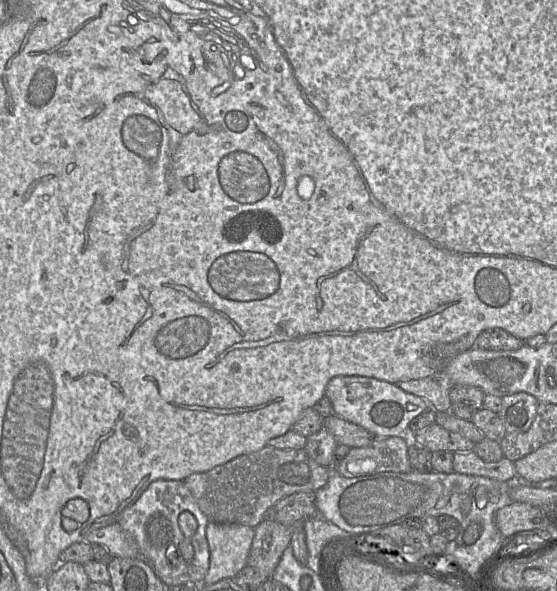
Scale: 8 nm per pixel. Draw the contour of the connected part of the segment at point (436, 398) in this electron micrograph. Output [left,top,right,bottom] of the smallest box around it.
[396,370,454,413]

